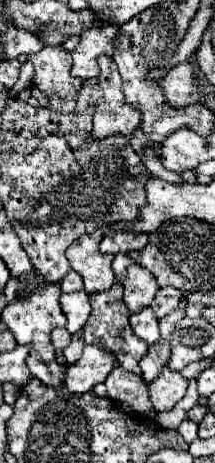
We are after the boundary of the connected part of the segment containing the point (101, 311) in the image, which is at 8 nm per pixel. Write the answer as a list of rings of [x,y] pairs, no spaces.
[[[115,283],[111,289],[107,291],[101,291],[101,293],[93,293],[89,295],[91,299],[91,307],[93,307],[93,313],[87,321],[87,325],[77,333],[77,337],[71,339],[69,347],[63,349],[63,357],[65,357],[65,363],[67,365],[73,365],[81,353],[83,353],[83,347],[85,345],[95,345],[99,343],[101,347],[105,349],[111,349],[113,355],[116,356],[116,360],[124,369],[131,369],[131,373],[139,375],[139,361],[147,355],[147,343],[141,341],[139,337],[135,337],[131,325],[129,325],[129,309],[125,307],[123,303],[123,287],[119,283]]]

